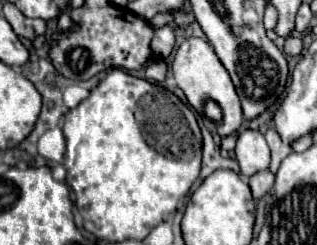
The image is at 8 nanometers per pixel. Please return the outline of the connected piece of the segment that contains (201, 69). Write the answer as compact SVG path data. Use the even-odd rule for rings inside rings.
M186 38L180 48L176 50L176 56L174 56L174 62L172 62L172 72L174 72L174 78L176 78L176 84L184 90L188 102L198 110L202 112L202 106L204 106L204 100L214 100L218 104L218 108L222 110L222 118L214 124L212 120L204 118L204 124L206 128L212 132L212 134L220 134L222 138L224 136L230 136L234 132L238 132L238 128L244 124L244 116L242 116L242 108L240 108L240 98L234 90L234 84L230 80L230 74L228 70L224 68L224 64L218 60L214 48L208 44L208 40L204 38Z

